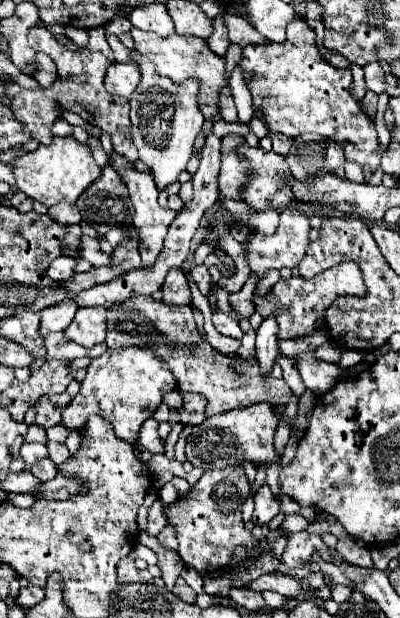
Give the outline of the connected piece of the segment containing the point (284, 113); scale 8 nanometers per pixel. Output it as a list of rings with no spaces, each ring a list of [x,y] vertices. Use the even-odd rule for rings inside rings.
[[[296,18],[286,32],[288,36],[282,44],[270,42],[262,46],[246,46],[242,52],[244,76],[256,74],[248,82],[254,108],[264,114],[270,132],[280,132],[292,138],[306,132],[322,134],[344,148],[346,160],[368,166],[374,172],[380,166],[384,150],[378,140],[376,120],[370,118],[350,94],[352,72],[338,70],[320,56],[316,32],[304,20]]]

